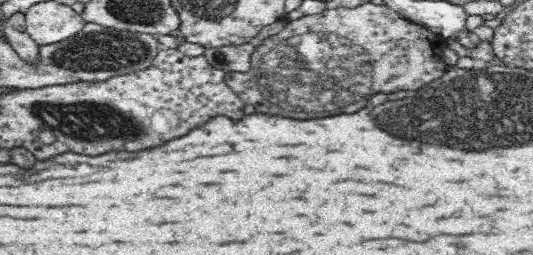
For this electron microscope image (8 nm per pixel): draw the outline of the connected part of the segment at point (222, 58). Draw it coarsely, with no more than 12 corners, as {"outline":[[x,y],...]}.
{"outline":[[249,43],[211,47],[203,56],[217,69],[250,69]]}

